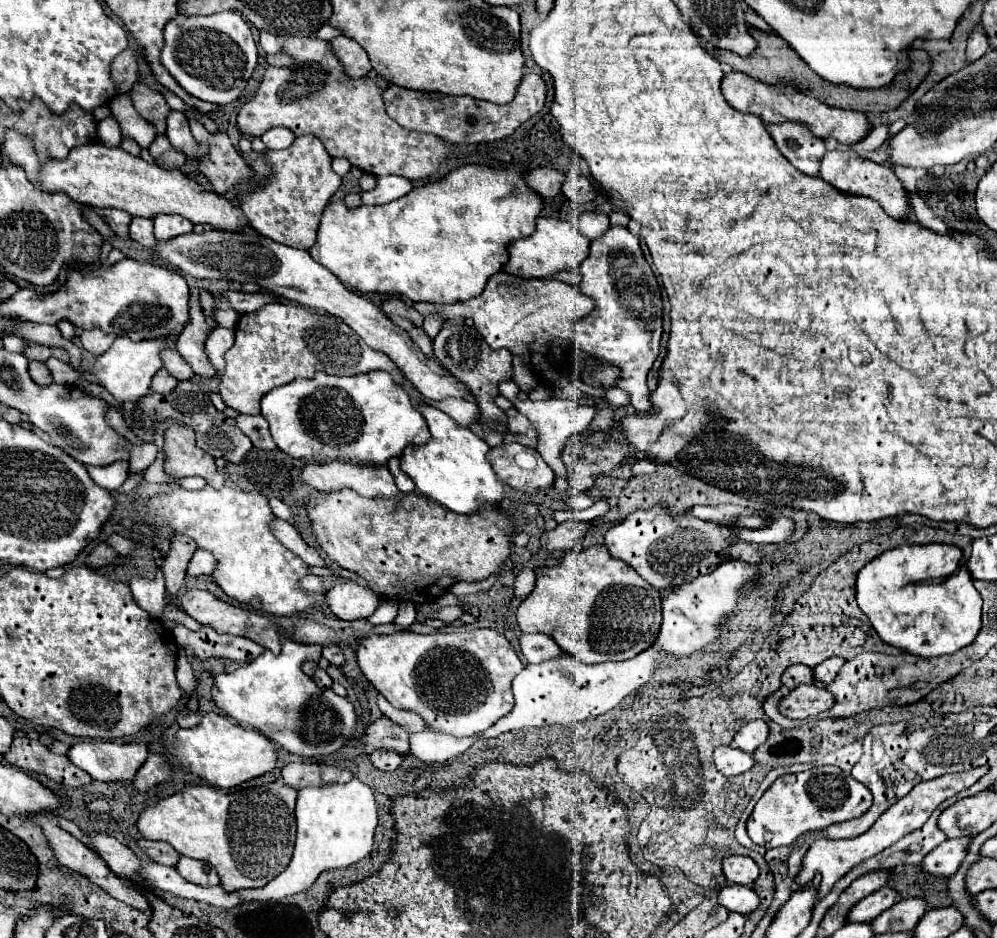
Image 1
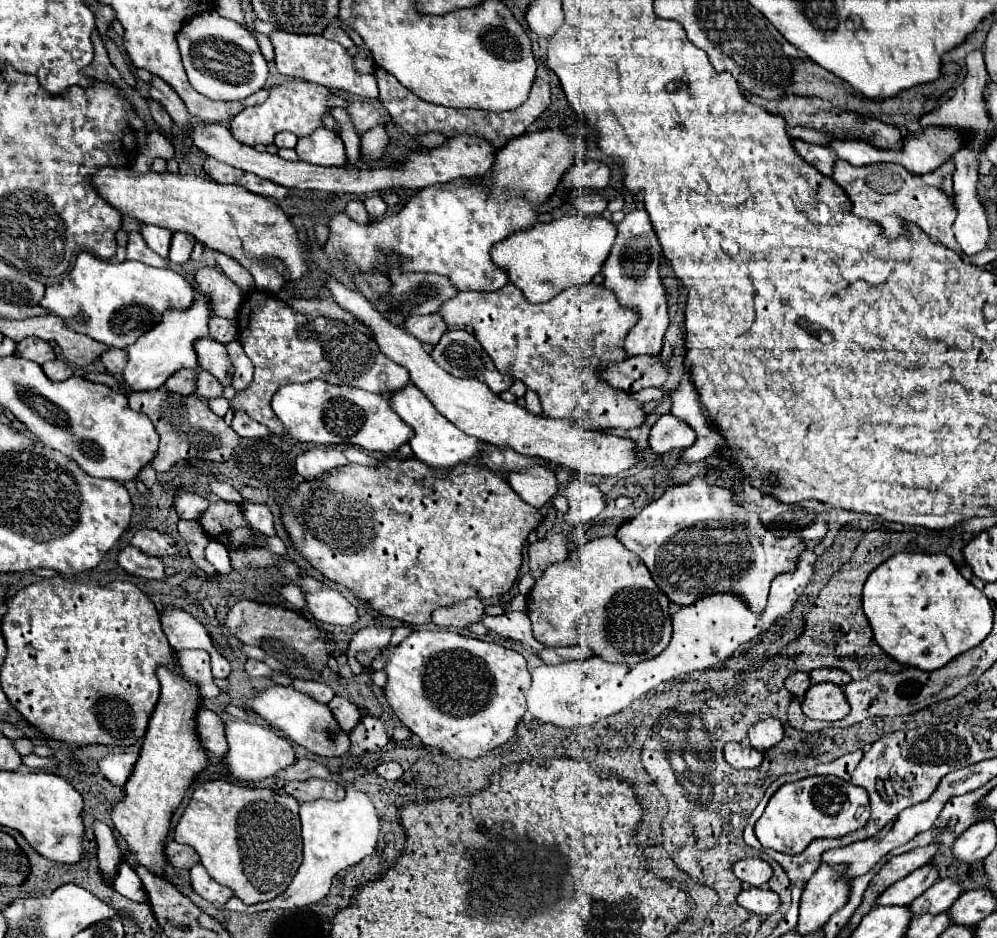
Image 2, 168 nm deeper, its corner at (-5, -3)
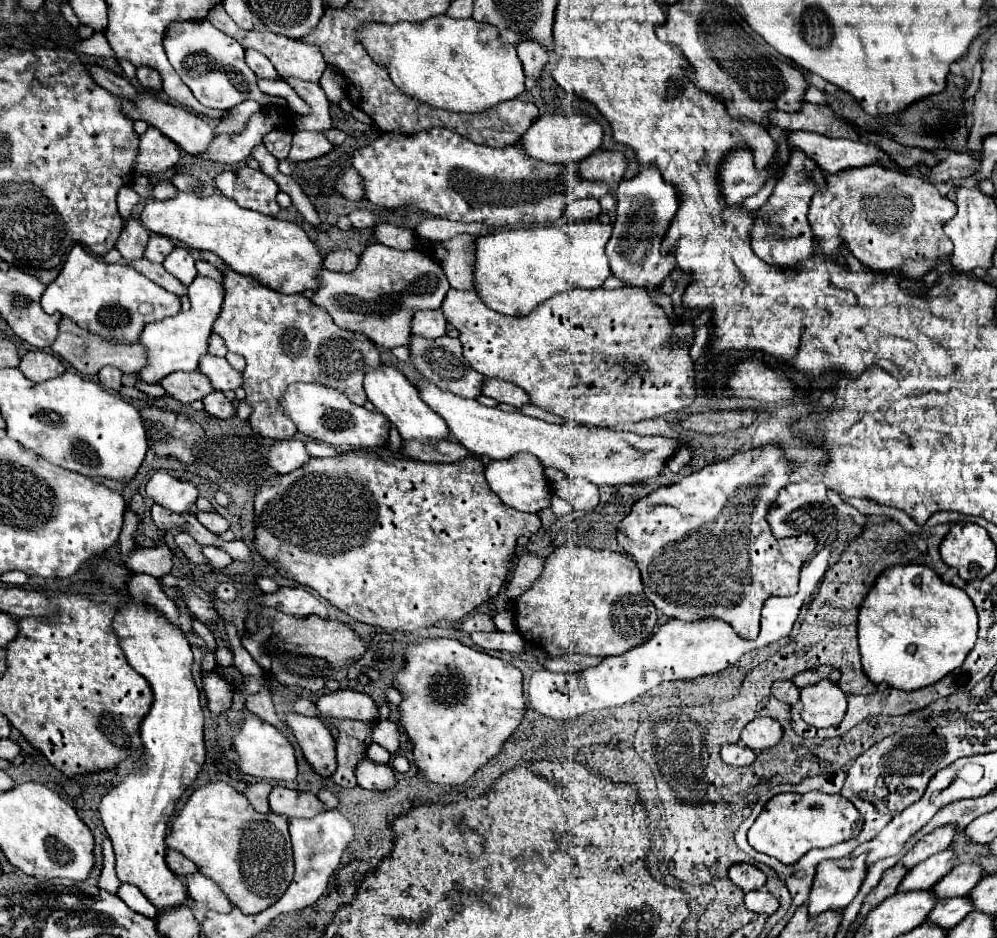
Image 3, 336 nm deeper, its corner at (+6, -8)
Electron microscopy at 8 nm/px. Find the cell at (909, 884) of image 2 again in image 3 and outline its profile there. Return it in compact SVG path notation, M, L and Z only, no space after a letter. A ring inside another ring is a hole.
M949 847L941 853L935 853L931 859L915 865L915 869L911 869L911 873L907 873L905 881L899 885L899 891L931 889L955 867L955 859L957 859L957 853L953 847Z

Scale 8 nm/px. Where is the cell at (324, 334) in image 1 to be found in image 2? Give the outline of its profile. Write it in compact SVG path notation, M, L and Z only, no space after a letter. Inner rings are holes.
M256 290L246 294L238 312L238 342L254 364L254 378L248 388L236 392L232 410L248 414L278 436L286 434L286 430L272 414L270 398L284 384L320 378L328 384L348 384L380 394L398 392L410 384L408 370L382 356L374 338L362 332L360 326L332 318L308 320L304 314L294 312L278 298Z

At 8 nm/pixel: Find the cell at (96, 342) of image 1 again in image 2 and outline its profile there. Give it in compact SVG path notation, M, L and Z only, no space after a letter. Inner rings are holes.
M108 348L106 352L100 354L100 360L110 374L120 374L122 368L126 366L126 352L120 348Z

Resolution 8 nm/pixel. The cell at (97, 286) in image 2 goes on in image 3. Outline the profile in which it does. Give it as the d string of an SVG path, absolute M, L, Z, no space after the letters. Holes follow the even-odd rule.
M75 245L57 279L47 287L41 297L45 313L61 313L71 317L79 327L95 331L103 337L123 337L129 343L137 341L147 323L163 321L181 311L177 295L149 281L145 275L125 263L105 263L101 257L91 255L83 245Z

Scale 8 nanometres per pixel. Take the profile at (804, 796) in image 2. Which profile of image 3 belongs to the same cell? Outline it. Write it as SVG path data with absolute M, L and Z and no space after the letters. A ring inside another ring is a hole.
M779 793L761 811L753 827L749 829L749 843L759 853L779 859L785 865L797 863L809 849L823 849L857 837L863 829L863 815L857 807L841 795L823 793Z

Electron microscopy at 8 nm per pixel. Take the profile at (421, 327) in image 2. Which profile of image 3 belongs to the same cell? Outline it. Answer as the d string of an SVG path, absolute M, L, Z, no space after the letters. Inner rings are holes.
M425 309L425 311L417 311L413 317L413 325L411 325L411 333L413 335L421 335L427 339L435 339L447 333L447 321L441 309Z

